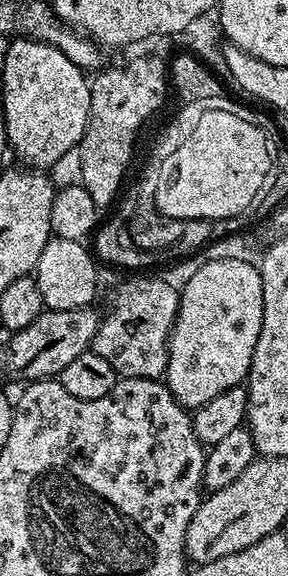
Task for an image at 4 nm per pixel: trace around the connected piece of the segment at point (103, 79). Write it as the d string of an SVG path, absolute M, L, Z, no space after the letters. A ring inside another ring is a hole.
M158 56L149 59L132 59L128 67L101 70L97 79L91 80L90 113L84 136L78 148L80 155L79 182L90 193L97 209L111 208L117 202L116 194L128 175L132 163L132 150L144 122L159 109L170 95L170 75ZM116 199L116 200L115 200ZM113 202L113 203L112 203ZM112 203L112 204L111 204Z

